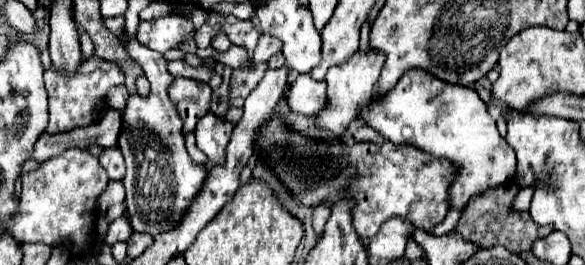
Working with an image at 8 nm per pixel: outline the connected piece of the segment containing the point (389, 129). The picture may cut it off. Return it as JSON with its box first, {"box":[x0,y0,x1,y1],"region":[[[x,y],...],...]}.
{"box":[358,70,516,210],"region":[[[408,70],[384,96],[370,98],[360,108],[358,118],[392,144],[410,144],[460,166],[462,170],[452,184],[452,208],[456,210],[464,210],[472,196],[504,184],[516,170],[516,154],[498,134],[496,122],[478,92],[448,84],[424,70]]]}

